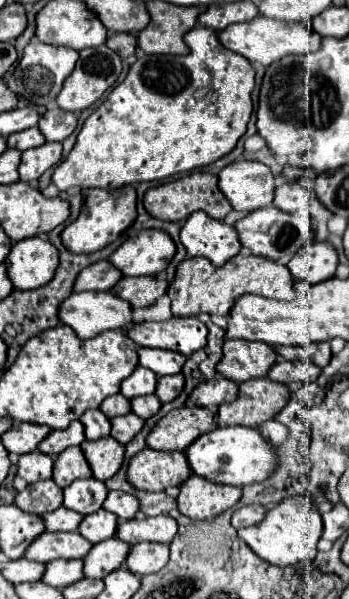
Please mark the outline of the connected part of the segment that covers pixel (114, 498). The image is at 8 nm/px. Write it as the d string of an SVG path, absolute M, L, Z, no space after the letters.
M117 490L117 492L109 492L103 508L117 514L121 520L133 520L135 514L139 512L141 504L139 504L139 500L135 496Z

